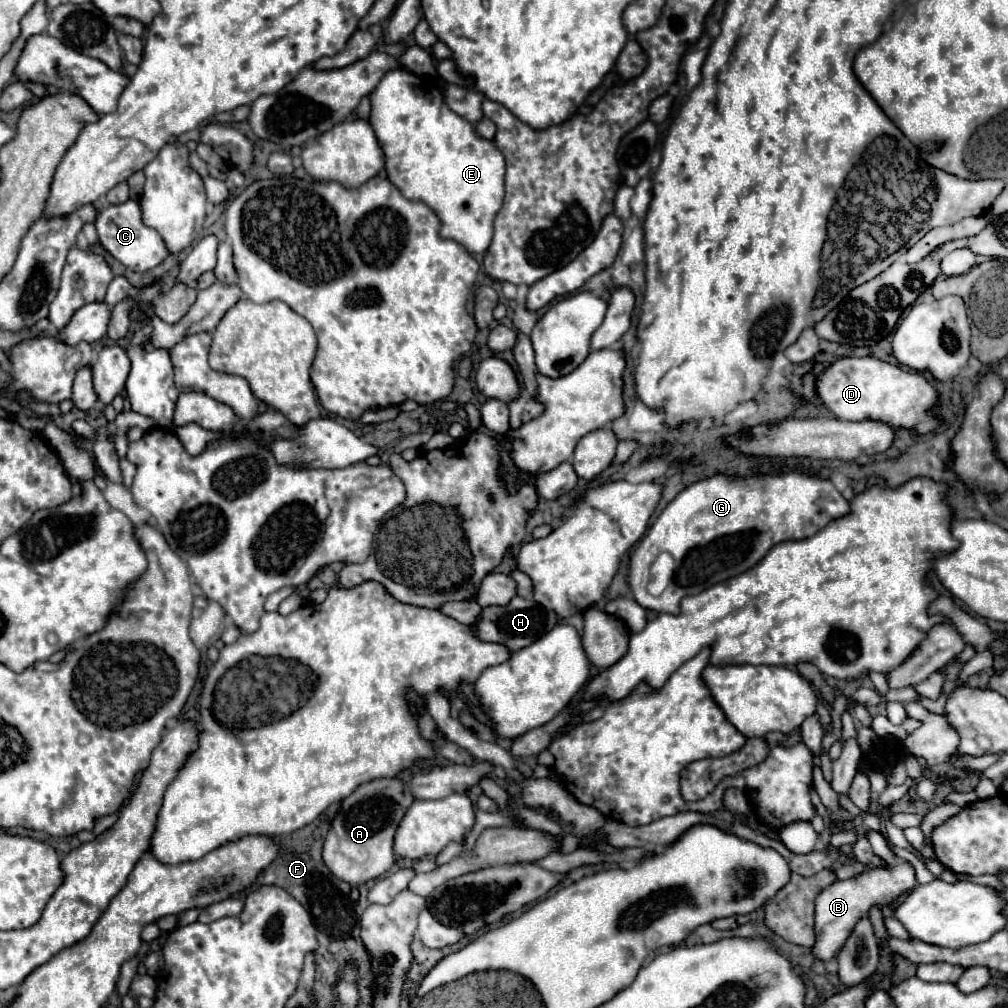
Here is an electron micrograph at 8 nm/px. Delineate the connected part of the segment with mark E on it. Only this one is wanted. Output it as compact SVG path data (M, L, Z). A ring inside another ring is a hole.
M398 67L388 71L378 87L370 95L372 113L370 125L376 133L378 145L386 155L388 179L408 197L426 203L440 219L440 237L452 239L466 247L470 253L484 253L492 241L492 223L504 201L504 175L506 163L498 147L476 135L474 125L456 115L444 101L440 87L430 79L414 75L412 71Z

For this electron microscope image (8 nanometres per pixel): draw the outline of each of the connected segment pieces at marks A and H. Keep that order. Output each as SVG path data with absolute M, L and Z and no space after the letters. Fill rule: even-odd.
M398 777L374 779L354 789L352 795L342 801L342 807L324 839L322 859L326 867L350 885L366 883L386 873L394 863L394 833L412 803L414 797L410 795L408 785Z
M514 597L506 607L486 607L480 615L480 621L476 623L476 627L478 627L476 635L478 635L478 639L502 643L510 651L518 651L518 649L524 649L524 647L532 645L534 641L538 641L542 635L546 635L556 625L558 625L558 615L554 611L544 609L540 603L536 603L532 599Z

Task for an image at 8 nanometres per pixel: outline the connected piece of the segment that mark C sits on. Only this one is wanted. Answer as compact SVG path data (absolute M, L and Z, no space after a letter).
M128 199L120 205L106 205L106 207L98 209L94 225L98 231L100 243L106 247L106 251L110 251L128 269L144 273L144 271L156 267L158 263L162 263L168 257L168 249L166 249L164 239L158 235L158 231L152 227L146 227L140 219L142 217L140 217L138 201Z

